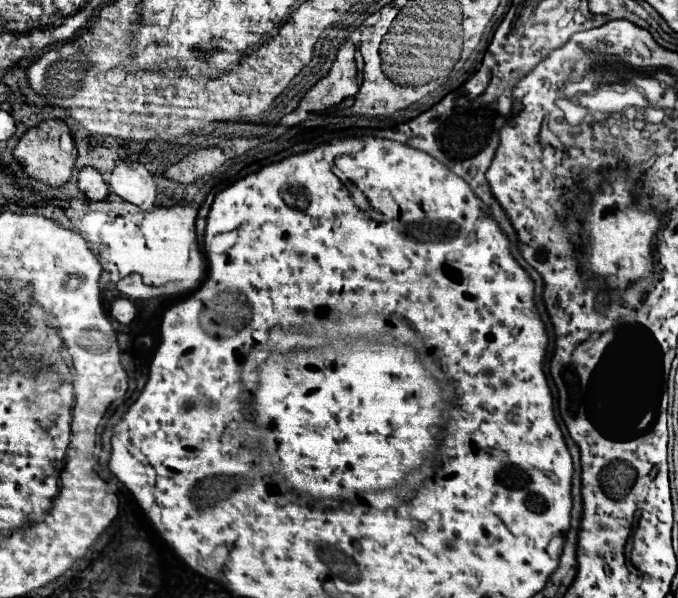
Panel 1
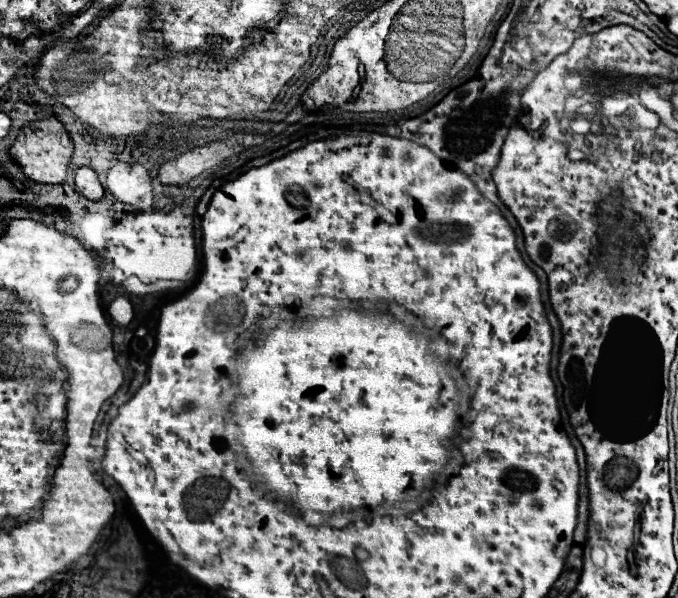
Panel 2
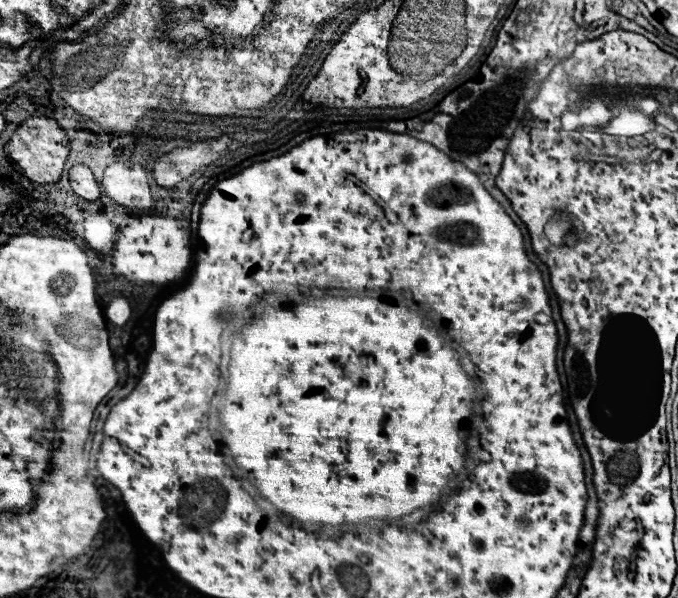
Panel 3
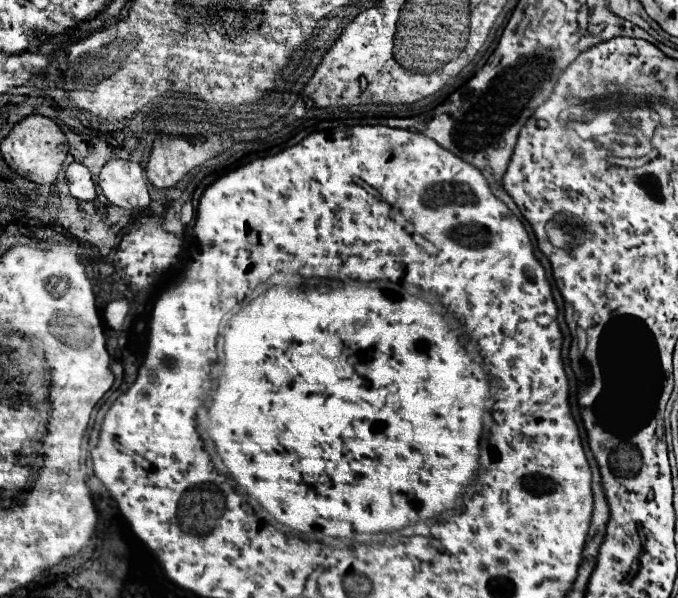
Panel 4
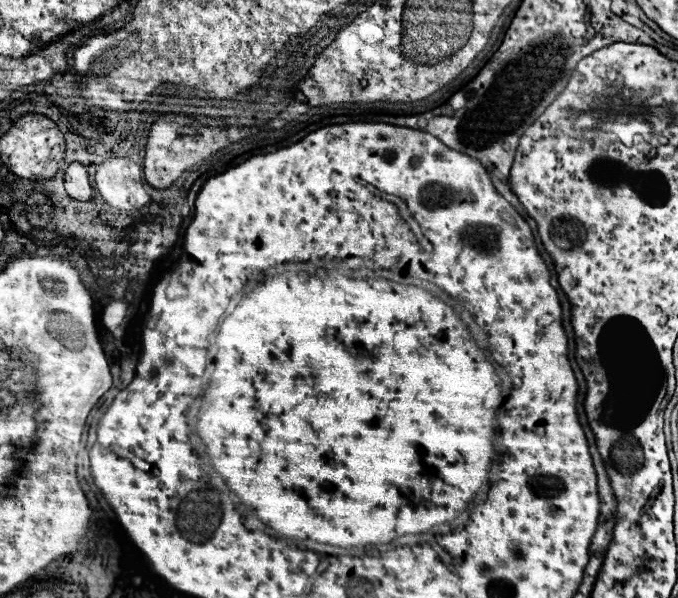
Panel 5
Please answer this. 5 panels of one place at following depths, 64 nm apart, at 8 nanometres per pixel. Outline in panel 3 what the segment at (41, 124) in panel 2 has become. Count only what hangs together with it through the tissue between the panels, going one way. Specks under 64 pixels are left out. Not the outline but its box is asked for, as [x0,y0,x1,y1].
[4,118,70,184]

